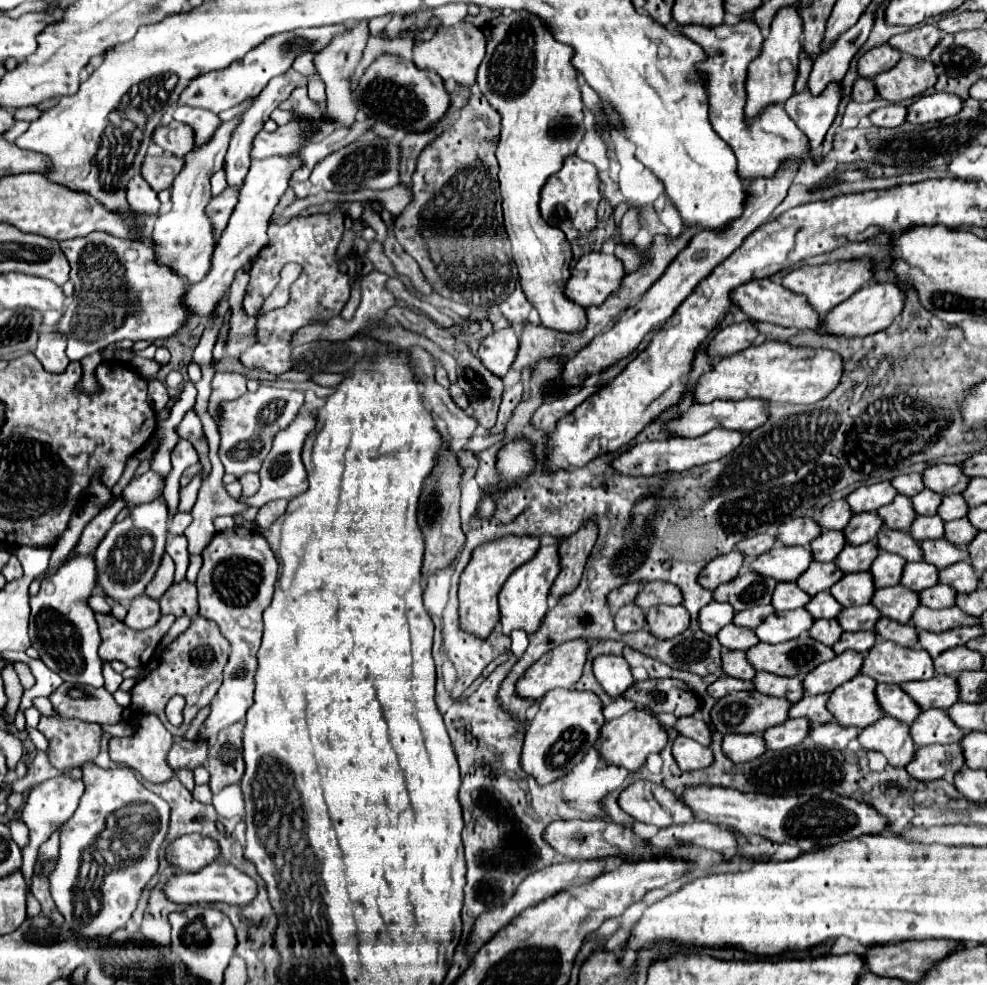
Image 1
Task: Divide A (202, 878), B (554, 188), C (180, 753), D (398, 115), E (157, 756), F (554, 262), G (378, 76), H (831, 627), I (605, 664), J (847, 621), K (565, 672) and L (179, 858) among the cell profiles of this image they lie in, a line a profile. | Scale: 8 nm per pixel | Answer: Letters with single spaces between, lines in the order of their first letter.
A
B
C
D G
E
F
H
I
J
K
L

